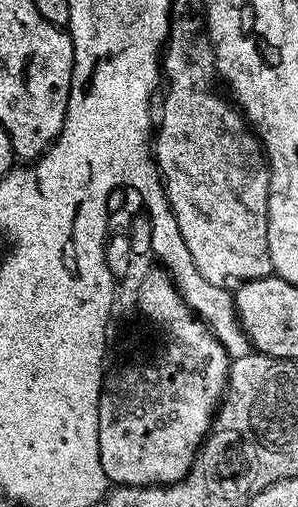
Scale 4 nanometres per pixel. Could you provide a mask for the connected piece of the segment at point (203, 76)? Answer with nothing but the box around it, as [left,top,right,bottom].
[151,18,274,289]

